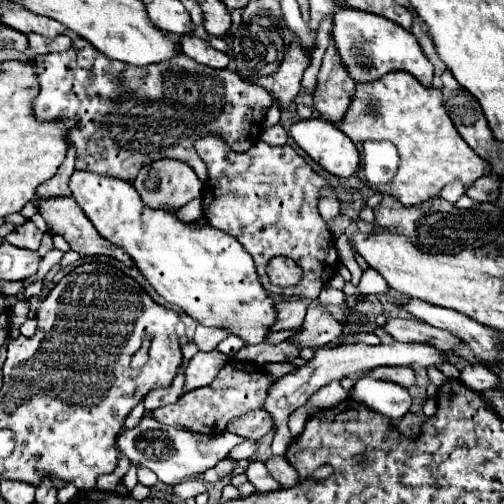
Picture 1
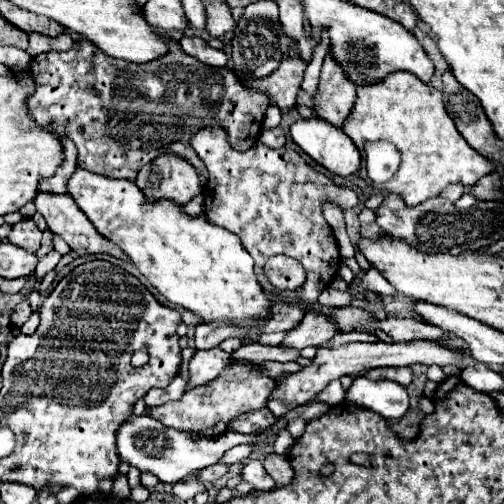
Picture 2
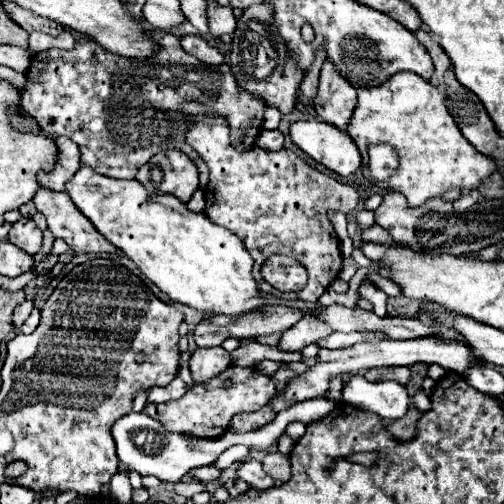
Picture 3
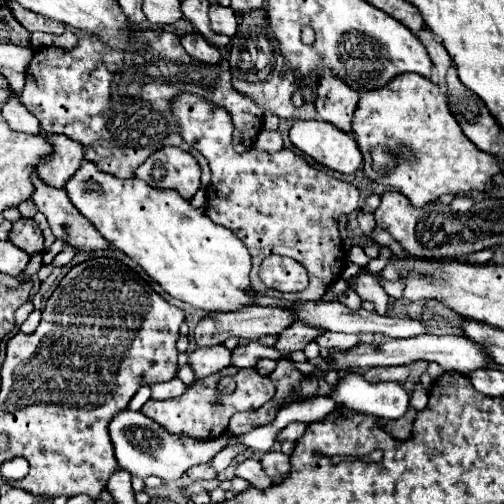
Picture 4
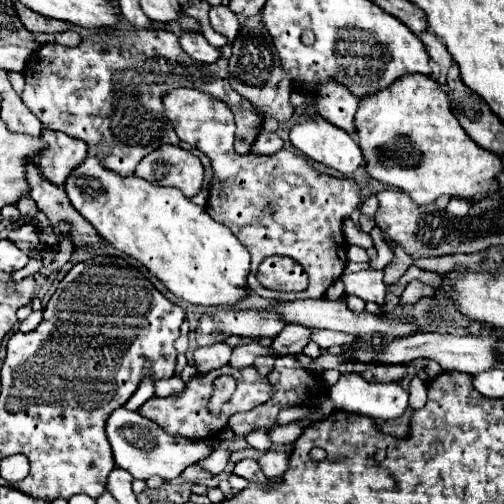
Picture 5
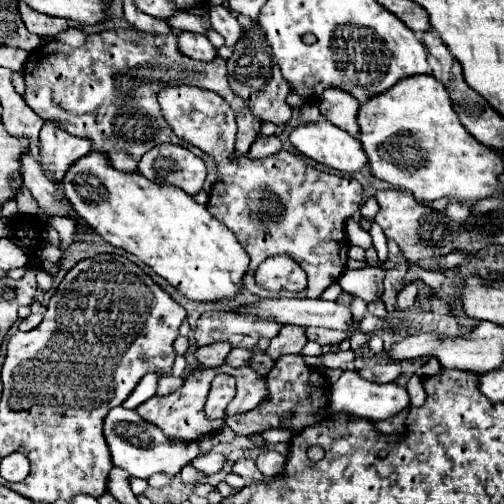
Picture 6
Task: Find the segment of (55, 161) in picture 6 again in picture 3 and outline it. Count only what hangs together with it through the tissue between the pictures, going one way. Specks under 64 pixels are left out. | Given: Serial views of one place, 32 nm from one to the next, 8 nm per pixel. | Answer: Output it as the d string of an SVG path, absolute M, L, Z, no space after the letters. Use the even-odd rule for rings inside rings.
M58 136L54 140L56 140L56 146L58 146L56 168L52 168L52 172L40 172L40 180L38 182L44 188L64 190L64 184L82 166L80 164L80 148L76 148L76 144L72 144L72 140L68 140L66 136Z

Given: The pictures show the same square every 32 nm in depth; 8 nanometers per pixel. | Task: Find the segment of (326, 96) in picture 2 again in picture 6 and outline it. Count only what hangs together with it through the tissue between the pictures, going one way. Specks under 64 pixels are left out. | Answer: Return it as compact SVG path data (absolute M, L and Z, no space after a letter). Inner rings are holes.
M328 88L324 90L324 94L320 96L320 102L318 102L318 108L320 112L324 114L324 118L328 122L332 122L334 126L346 130L350 136L358 138L360 134L360 128L358 128L358 122L356 122L356 116L358 116L358 108L360 104L348 96L346 92L342 90L336 90L336 88Z

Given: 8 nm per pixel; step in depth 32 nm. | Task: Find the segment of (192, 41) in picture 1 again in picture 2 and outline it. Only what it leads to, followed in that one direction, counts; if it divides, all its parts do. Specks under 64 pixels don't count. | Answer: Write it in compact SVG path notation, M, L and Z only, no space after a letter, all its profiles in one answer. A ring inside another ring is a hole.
M198 36L180 38L180 46L186 54L198 58L200 62L204 62L208 66L226 66L226 62L228 62L228 56L222 50L212 48L206 40L202 40Z

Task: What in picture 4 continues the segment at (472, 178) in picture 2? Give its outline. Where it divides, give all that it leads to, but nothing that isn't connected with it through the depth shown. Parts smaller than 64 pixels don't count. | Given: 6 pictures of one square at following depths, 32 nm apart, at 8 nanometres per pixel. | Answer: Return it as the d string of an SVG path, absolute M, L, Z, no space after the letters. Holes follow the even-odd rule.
M400 74L386 88L360 92L352 132L364 156L366 176L406 194L414 206L434 202L442 194L470 196L474 192L488 192L494 186L492 178L500 172L496 156L480 152L460 132L456 118L448 110L446 94L420 74ZM376 146L390 148L396 158L396 166L386 174L372 168L372 148Z

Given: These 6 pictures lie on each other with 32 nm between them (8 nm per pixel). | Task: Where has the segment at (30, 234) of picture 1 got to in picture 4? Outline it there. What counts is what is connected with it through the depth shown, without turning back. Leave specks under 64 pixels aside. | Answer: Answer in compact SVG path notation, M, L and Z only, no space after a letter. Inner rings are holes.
M20 218L18 222L12 224L10 242L16 244L20 250L28 252L28 254L44 250L42 232L40 232L40 228L36 226L36 222L32 218Z

